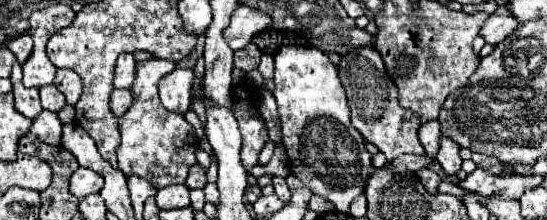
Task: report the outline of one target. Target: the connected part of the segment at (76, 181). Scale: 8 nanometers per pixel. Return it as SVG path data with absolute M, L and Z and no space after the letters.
M78 168L70 178L70 192L76 198L100 192L100 188L102 188L102 176L98 176L94 170L88 168Z

